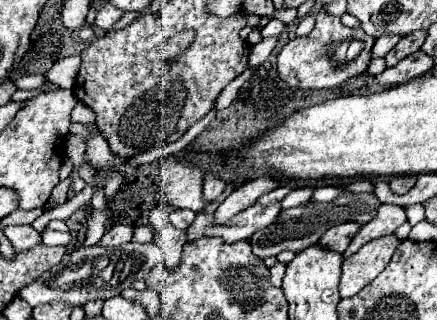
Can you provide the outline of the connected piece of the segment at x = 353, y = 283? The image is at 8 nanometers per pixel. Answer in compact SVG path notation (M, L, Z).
M384 236L364 244L356 254L342 262L340 278L340 296L350 298L368 286L390 262L400 240L396 236Z

